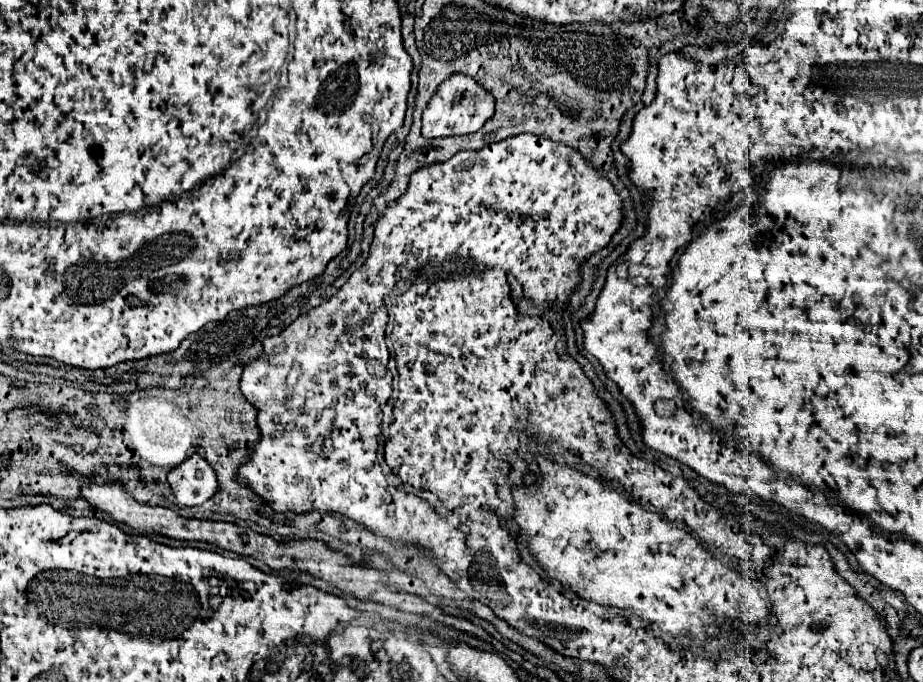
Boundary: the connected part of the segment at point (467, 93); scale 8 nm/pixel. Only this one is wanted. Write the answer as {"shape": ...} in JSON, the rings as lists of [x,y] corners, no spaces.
{"shape":[[[452,73],[432,95],[424,113],[422,113],[422,135],[426,139],[450,137],[450,135],[470,135],[476,133],[492,115],[496,101],[494,97],[480,87],[472,77],[464,73]]]}

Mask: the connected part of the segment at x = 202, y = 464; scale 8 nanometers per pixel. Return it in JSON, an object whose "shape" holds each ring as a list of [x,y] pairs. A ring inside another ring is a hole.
{"shape":[[[192,455],[174,467],[168,473],[168,483],[178,505],[186,507],[202,505],[220,491],[216,471],[204,459],[200,459],[200,455]]]}

